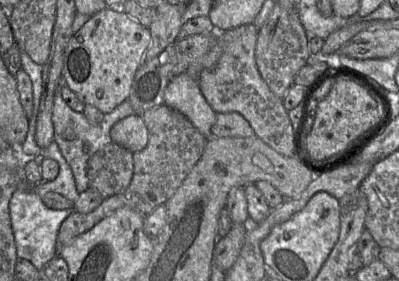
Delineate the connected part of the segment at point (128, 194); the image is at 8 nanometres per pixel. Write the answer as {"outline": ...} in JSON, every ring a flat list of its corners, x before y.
{"outline":[[162,104,144,111,141,117,148,131,148,143,144,149,133,153,134,172,129,186,123,192,103,199,102,203,89,213,71,211,59,228,56,256,60,255,69,242,119,208,130,208,147,216,157,206,166,205,200,159,208,138,182,113]]}

